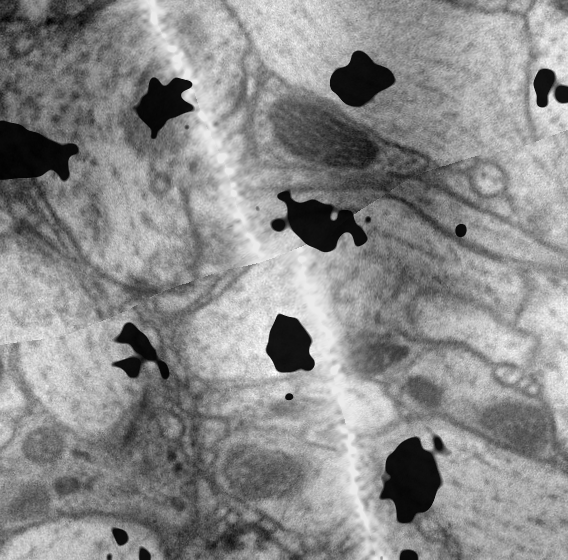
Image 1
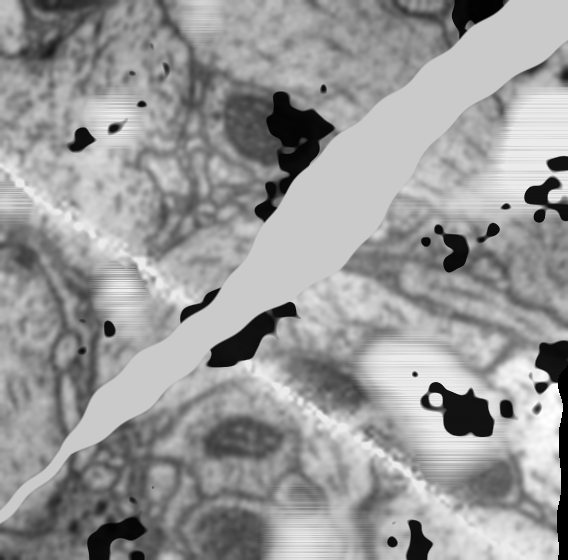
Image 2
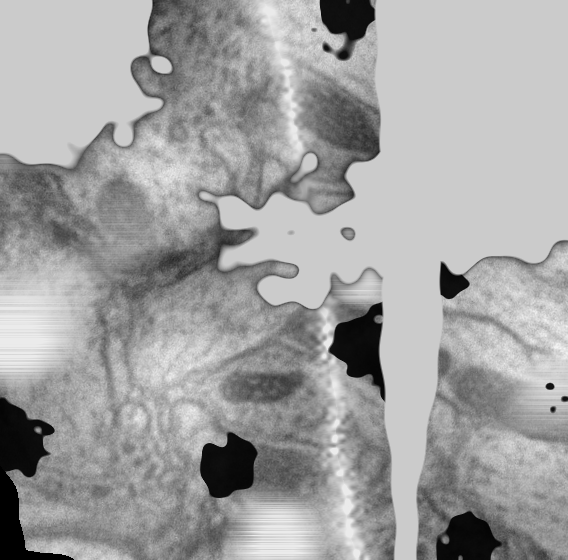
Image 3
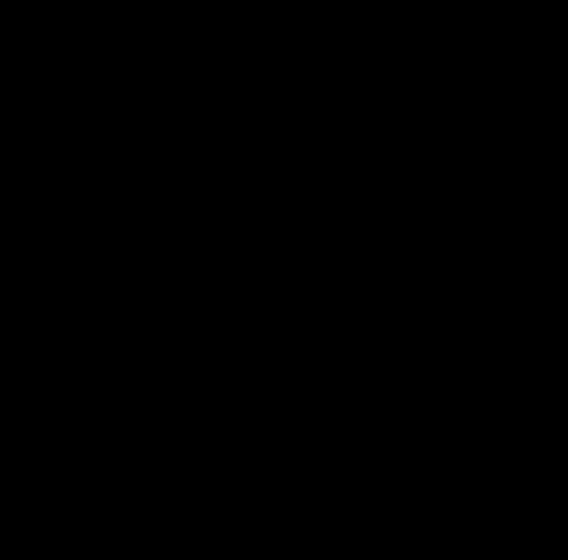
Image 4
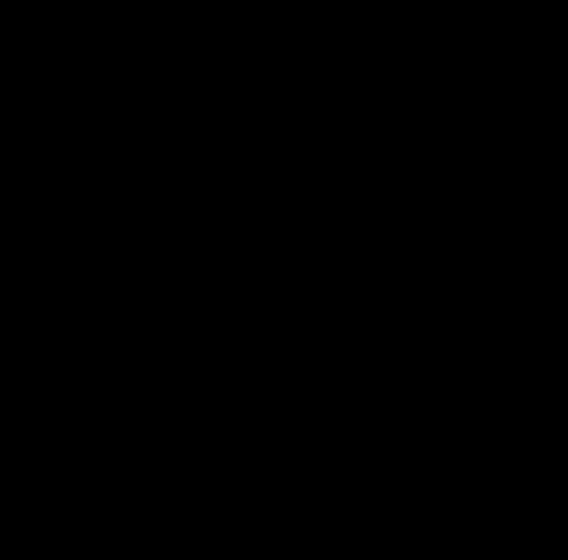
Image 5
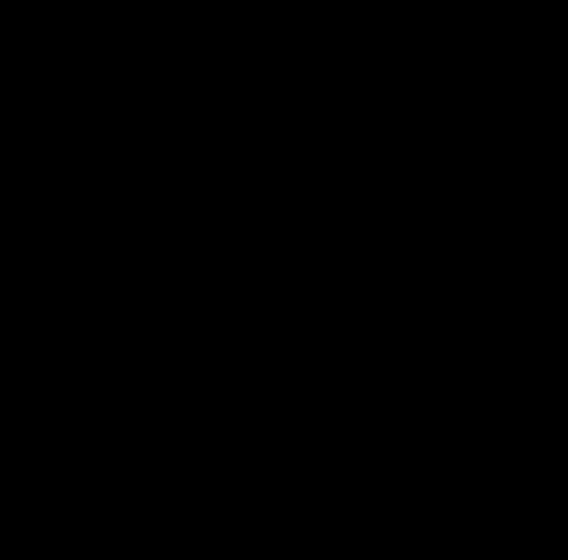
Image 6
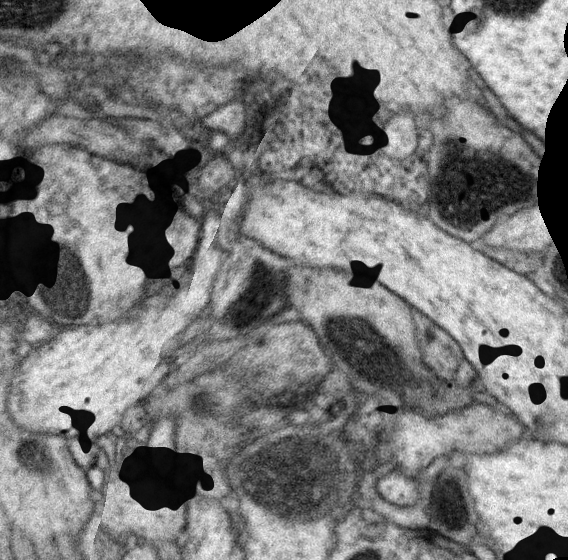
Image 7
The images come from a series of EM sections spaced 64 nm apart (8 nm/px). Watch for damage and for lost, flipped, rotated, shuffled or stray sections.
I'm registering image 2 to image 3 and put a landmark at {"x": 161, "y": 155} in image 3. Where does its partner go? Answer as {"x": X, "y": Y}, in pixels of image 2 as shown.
{"x": 105, "y": 169}

